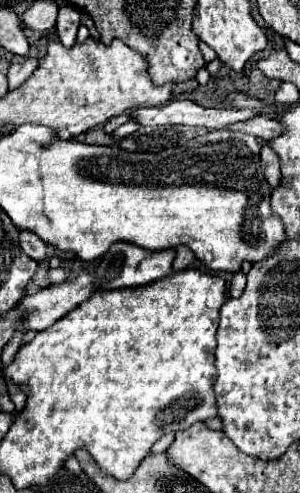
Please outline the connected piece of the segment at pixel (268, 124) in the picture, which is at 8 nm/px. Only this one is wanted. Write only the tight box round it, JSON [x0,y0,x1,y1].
[234,115,280,141]

